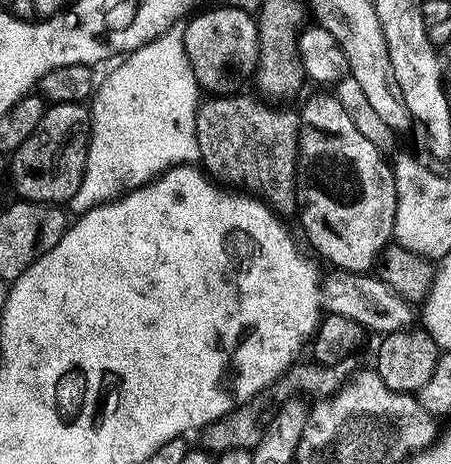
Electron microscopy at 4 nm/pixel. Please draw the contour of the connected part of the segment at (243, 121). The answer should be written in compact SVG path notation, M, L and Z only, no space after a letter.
M248 95L208 97L196 111L196 136L203 170L217 184L247 193L281 217L295 216L296 159L300 144L300 117L293 111L267 111Z

